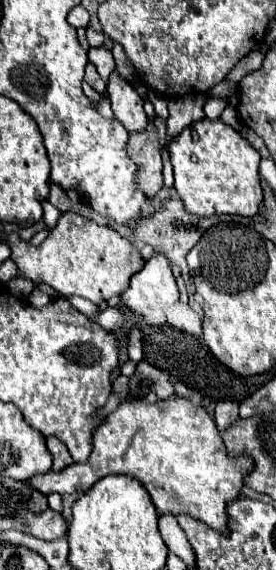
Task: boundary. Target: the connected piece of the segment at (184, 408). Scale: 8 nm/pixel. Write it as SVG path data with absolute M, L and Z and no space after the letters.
M175 395L157 403L147 403L143 399L123 401L107 415L107 421L93 431L93 451L87 461L73 463L59 473L49 471L41 477L33 477L29 483L45 495L53 491L65 495L85 493L105 475L129 475L141 481L159 513L187 513L227 533L225 505L237 499L243 485L243 473L247 471L251 471L251 459L227 457L223 439L207 411L191 399Z

